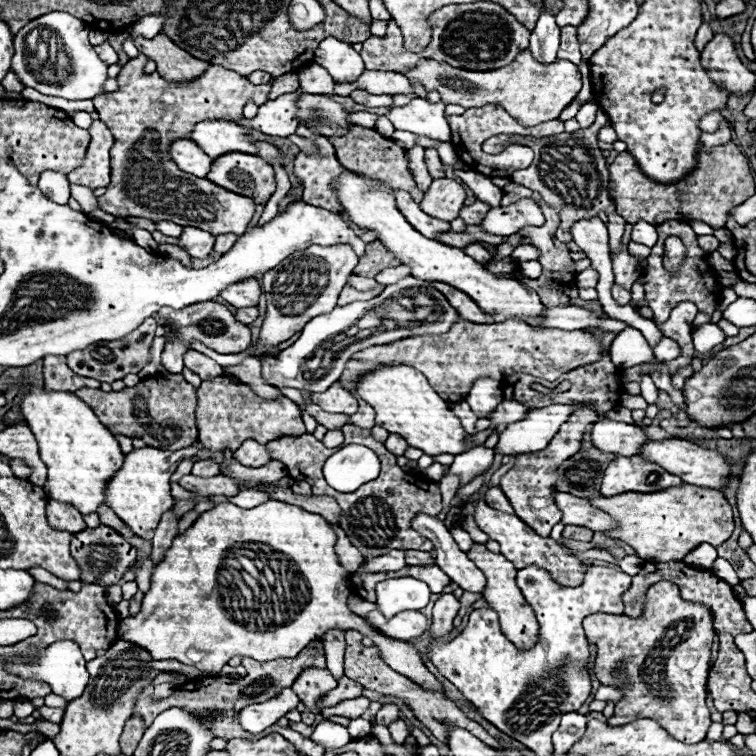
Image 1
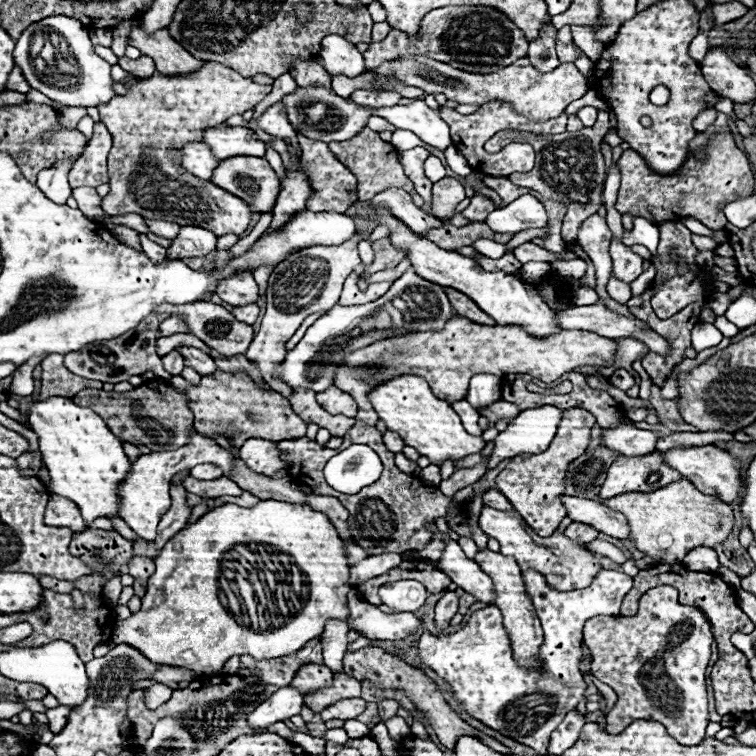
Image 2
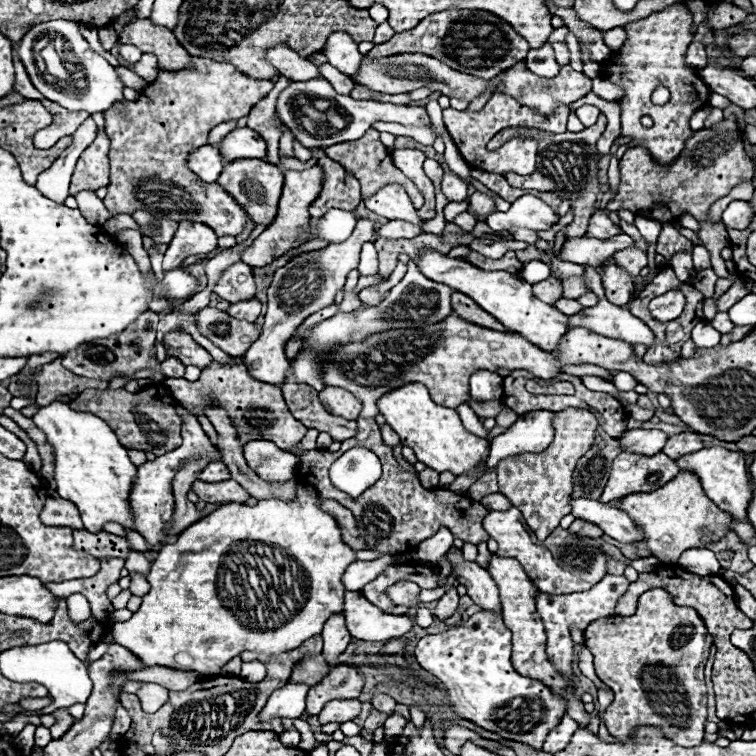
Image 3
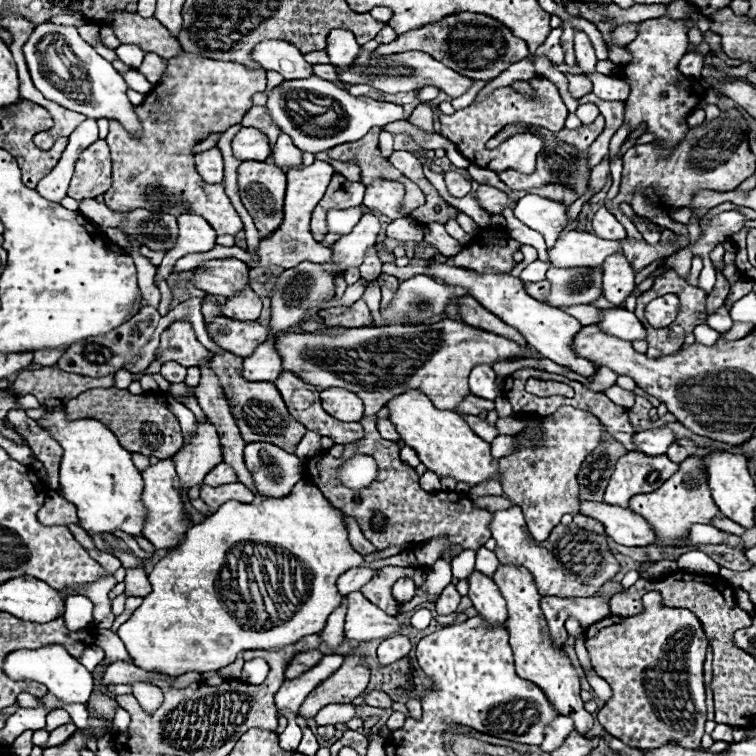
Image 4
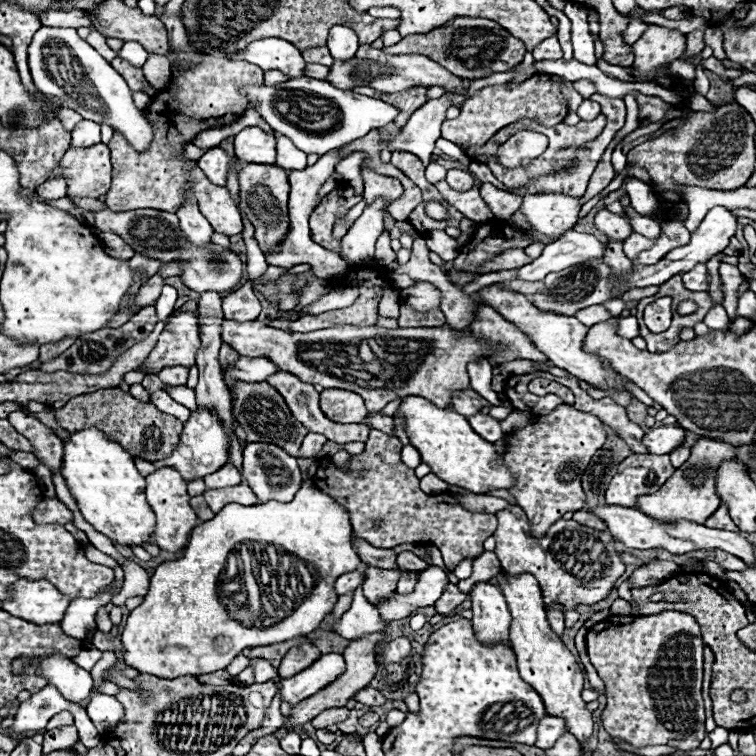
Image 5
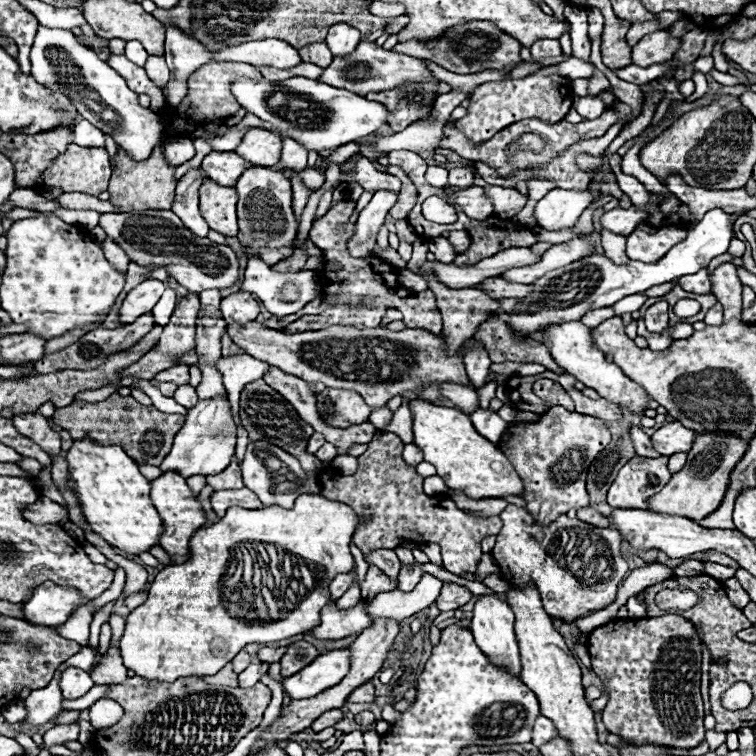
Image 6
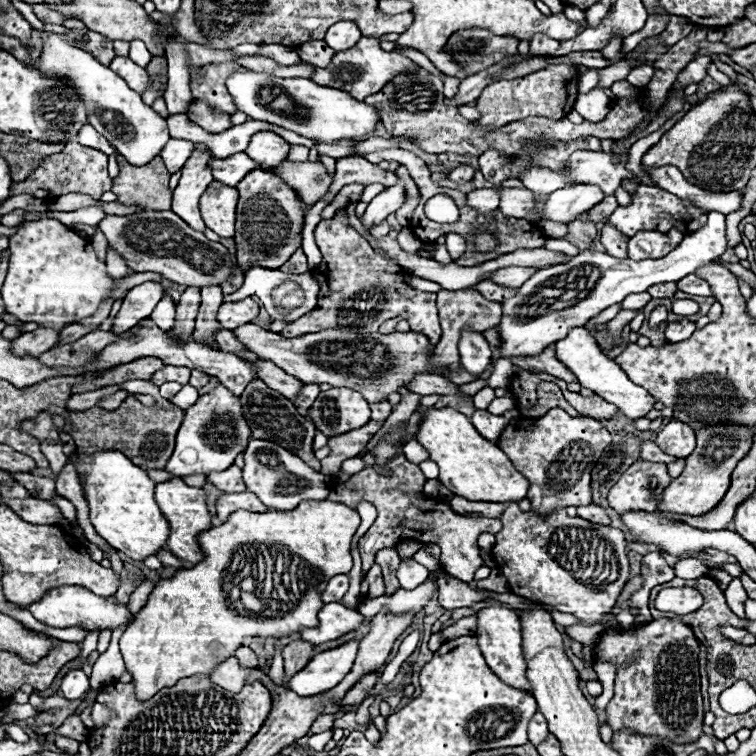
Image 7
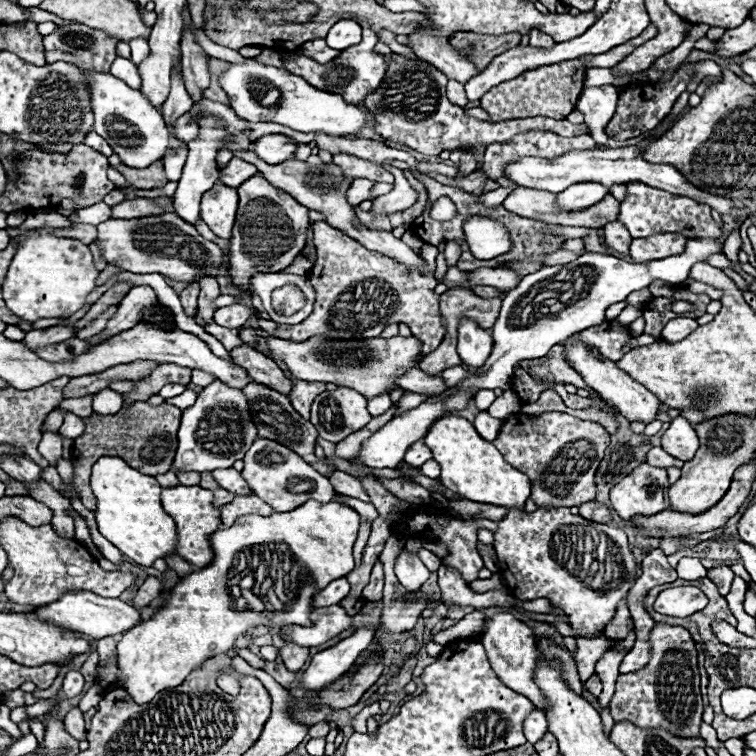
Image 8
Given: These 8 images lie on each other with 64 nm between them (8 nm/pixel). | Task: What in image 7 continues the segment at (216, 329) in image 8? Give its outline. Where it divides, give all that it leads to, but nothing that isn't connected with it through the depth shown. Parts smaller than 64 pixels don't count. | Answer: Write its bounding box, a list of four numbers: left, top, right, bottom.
[216,328,244,354]

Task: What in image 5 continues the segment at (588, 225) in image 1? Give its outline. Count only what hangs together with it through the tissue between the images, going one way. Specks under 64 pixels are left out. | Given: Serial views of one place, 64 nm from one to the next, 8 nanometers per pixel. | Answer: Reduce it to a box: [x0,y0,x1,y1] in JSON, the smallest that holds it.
[594,208,632,240]

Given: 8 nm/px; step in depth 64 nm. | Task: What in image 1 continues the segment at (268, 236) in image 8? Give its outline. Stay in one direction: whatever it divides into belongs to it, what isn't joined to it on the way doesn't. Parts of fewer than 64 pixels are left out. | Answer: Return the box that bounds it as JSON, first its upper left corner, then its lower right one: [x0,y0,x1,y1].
[206,154,276,204]

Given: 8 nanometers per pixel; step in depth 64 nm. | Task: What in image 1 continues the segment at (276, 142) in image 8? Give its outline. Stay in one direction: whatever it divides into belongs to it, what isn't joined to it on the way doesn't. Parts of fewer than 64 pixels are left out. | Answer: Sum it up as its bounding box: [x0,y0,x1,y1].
[188,120,256,158]

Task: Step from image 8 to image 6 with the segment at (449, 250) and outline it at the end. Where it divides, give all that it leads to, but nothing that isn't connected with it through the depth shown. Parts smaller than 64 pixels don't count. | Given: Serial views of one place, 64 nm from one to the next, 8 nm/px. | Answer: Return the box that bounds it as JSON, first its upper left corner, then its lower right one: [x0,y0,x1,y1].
[448,230,470,254]

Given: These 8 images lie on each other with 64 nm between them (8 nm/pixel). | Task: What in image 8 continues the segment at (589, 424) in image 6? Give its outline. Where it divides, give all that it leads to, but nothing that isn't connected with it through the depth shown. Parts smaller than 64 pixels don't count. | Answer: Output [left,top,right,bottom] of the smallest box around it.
[494,412,610,508]

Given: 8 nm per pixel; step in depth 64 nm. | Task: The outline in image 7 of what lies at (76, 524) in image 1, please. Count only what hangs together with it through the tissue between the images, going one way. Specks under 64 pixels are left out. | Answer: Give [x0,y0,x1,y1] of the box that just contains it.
[8,498,62,524]

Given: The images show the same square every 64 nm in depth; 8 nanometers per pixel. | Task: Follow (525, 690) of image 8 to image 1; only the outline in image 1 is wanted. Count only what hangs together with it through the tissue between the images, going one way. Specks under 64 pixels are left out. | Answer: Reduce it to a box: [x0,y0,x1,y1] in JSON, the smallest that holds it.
[412,514,486,594]

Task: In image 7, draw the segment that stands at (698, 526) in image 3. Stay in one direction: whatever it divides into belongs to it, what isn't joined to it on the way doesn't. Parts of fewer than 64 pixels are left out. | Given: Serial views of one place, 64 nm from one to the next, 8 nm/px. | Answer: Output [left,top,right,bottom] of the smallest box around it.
[658,426,752,516]

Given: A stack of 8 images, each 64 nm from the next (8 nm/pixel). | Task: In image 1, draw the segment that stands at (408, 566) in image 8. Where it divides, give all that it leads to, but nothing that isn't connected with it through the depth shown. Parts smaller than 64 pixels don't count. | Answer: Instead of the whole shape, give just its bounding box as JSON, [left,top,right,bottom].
[376,578,430,618]

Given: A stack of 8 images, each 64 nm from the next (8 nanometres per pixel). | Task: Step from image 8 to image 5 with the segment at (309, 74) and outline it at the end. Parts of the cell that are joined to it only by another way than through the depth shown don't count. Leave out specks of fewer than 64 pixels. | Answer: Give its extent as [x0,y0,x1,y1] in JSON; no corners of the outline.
[328,44,464,94]

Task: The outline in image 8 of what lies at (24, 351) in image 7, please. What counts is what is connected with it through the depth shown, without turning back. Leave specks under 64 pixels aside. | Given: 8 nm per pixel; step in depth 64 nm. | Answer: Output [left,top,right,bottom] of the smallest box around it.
[22,324,74,352]

